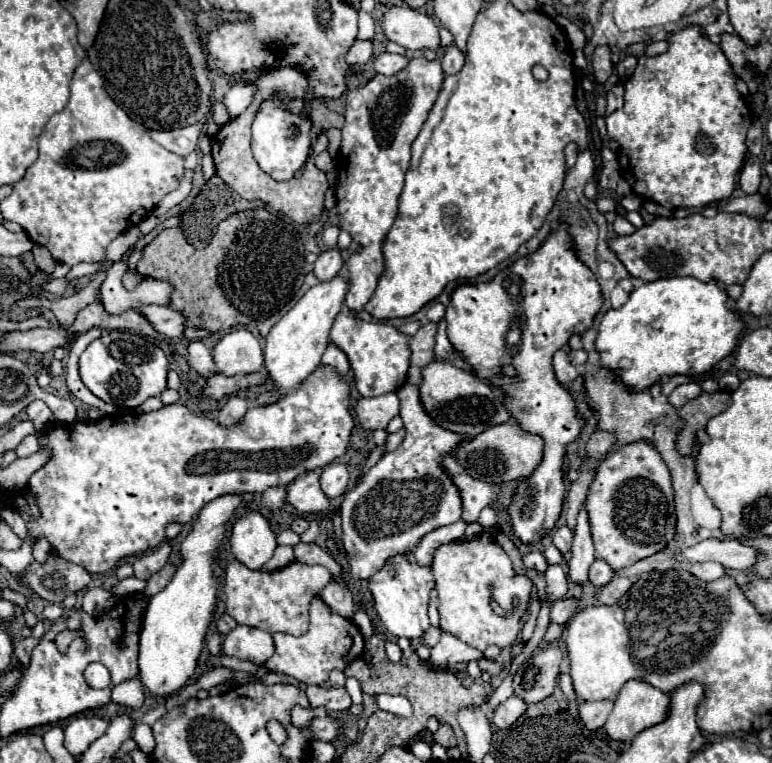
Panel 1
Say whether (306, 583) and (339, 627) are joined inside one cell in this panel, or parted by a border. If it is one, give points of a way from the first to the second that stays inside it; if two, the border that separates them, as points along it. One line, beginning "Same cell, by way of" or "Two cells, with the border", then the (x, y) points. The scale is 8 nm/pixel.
Two cells, with the border (273, 635), (277, 632), (290, 634), (291, 636), (296, 637), (305, 634), (309, 627), (310, 605), (312, 599), (314, 597), (318, 597)

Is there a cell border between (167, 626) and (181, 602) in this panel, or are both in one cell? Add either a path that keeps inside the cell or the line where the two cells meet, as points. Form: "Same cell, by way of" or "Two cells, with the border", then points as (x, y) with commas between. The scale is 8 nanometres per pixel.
Same cell, by way of (174, 613)

